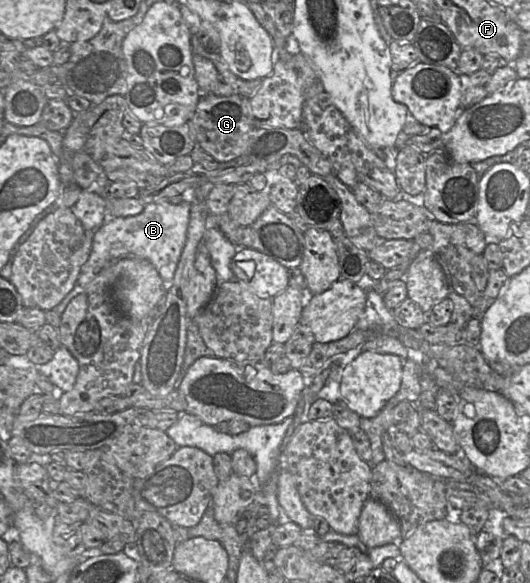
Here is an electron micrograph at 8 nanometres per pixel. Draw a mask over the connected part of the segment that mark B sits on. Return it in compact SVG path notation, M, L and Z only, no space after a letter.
M163 200L147 204L143 211L135 216L107 217L101 227L94 232L89 257L82 266L75 285L54 310L62 315L71 299L83 291L104 266L123 257L150 261L162 278L165 291L168 291L186 244L190 211L191 204L187 201L173 204Z

